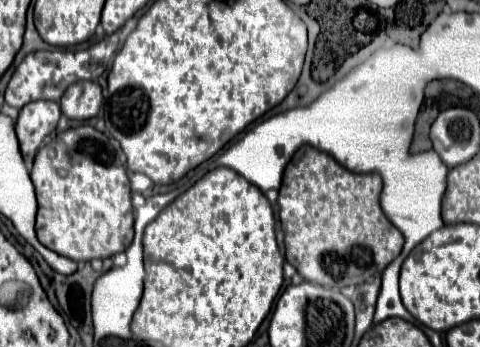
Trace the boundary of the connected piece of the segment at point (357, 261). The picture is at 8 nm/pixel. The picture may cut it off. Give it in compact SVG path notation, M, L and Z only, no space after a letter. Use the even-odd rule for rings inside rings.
M302 145L290 163L286 165L282 187L280 187L280 223L284 229L286 261L296 267L302 279L324 287L340 291L344 297L352 297L360 283L382 273L384 267L398 257L404 245L402 233L386 219L380 209L378 197L382 191L382 177L378 173L352 173L338 165L330 155Z

